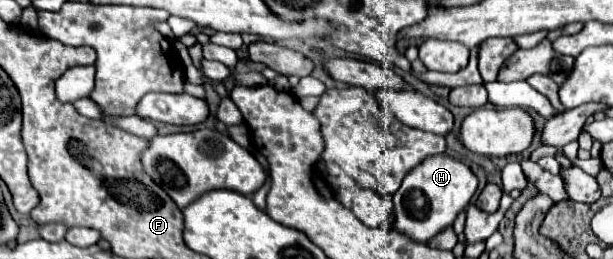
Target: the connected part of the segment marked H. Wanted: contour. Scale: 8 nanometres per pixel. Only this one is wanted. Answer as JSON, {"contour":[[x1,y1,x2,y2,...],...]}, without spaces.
{"contour":[[447,153,429,155,403,177,401,187,393,195,395,223,385,229,397,229,419,243,427,243,435,233,453,225,457,213,469,205,475,189,477,177,465,163,449,157]]}

